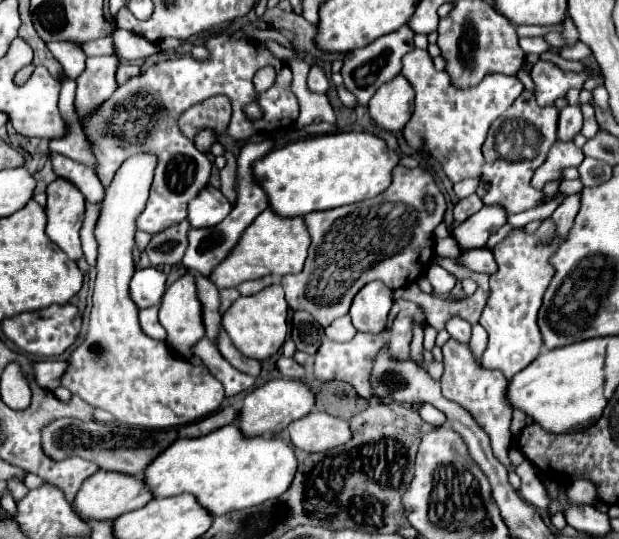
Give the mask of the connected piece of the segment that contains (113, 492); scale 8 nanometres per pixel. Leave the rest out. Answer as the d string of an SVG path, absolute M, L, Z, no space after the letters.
M100 471L92 475L92 479L84 481L84 487L76 495L76 511L90 519L116 519L132 509L144 507L152 497L154 493L140 477L116 471Z

